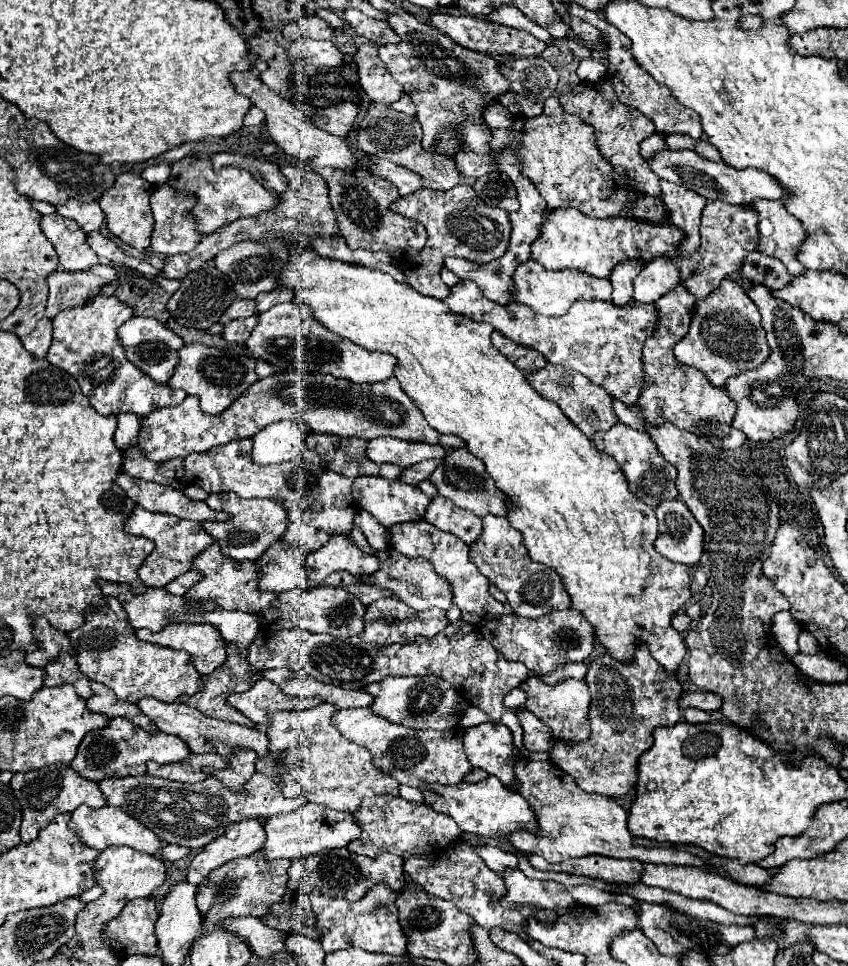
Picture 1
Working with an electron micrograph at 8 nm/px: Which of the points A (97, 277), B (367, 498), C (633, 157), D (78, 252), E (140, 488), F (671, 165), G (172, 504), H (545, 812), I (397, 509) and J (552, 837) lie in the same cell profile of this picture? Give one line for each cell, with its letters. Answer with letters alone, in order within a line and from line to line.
A
B I
C
D
E G
F
H J

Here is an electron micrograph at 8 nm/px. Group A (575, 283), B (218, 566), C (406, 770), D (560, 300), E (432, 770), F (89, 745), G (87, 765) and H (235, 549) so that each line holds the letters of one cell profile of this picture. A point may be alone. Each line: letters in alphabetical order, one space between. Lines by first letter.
A D
B
C E
F G
H

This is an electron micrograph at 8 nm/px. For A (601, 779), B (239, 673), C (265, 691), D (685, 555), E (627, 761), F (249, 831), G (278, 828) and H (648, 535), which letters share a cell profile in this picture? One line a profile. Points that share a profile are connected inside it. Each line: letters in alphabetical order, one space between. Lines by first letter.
A E
B
C
D
F
G
H

